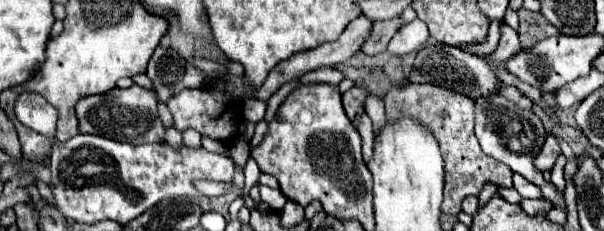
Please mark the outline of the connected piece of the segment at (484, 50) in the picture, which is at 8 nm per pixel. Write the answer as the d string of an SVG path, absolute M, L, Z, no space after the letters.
M492 21L490 23L490 31L488 31L488 39L486 43L480 43L480 45L468 45L468 47L462 47L470 53L476 53L476 55L488 55L488 53L494 53L496 47L498 47L498 41L500 41L500 25L502 21Z

